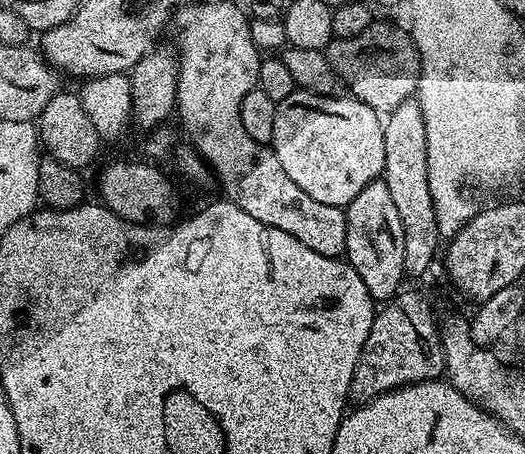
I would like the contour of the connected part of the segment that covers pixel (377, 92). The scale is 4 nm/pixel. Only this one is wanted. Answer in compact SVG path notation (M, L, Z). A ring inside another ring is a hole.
M375 21L359 37L332 38L324 50L331 69L342 84L349 86L348 94L354 99L371 105L378 113L388 113L403 101L417 94L417 82L421 76L421 58L413 36L408 30L393 23Z

